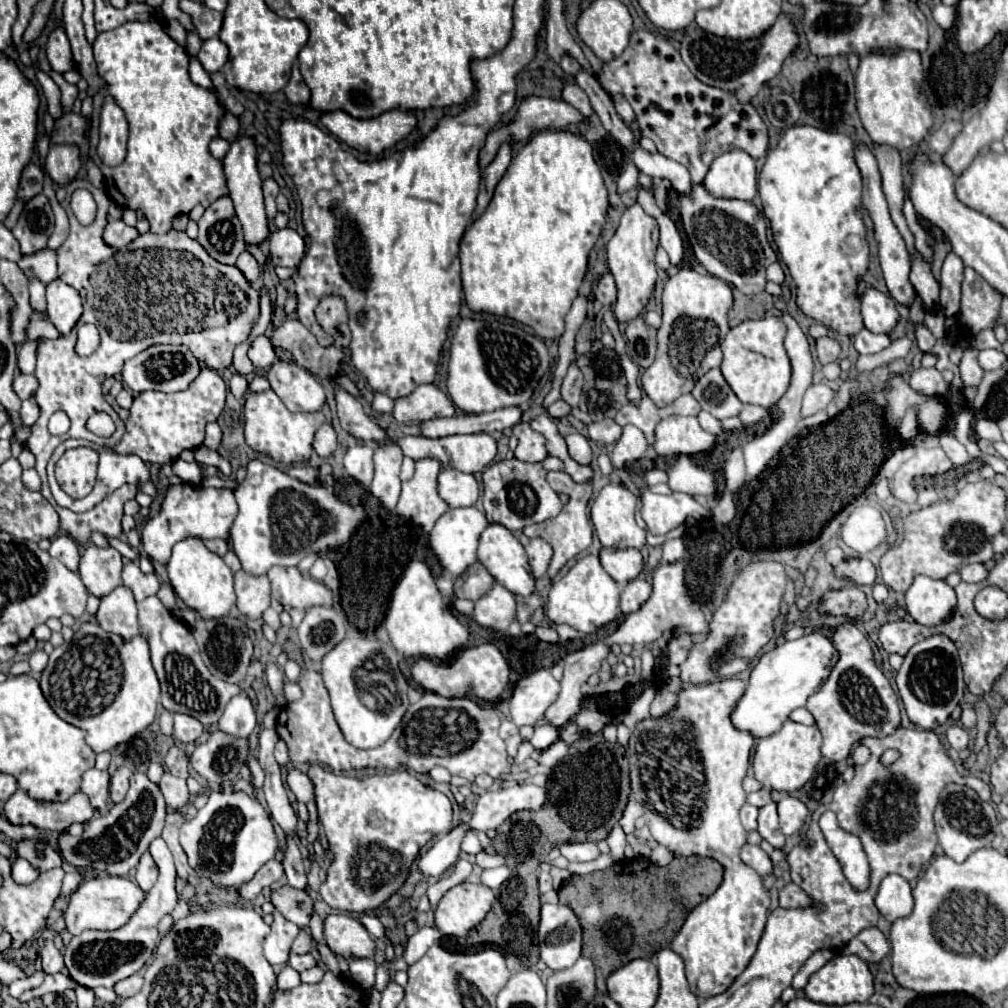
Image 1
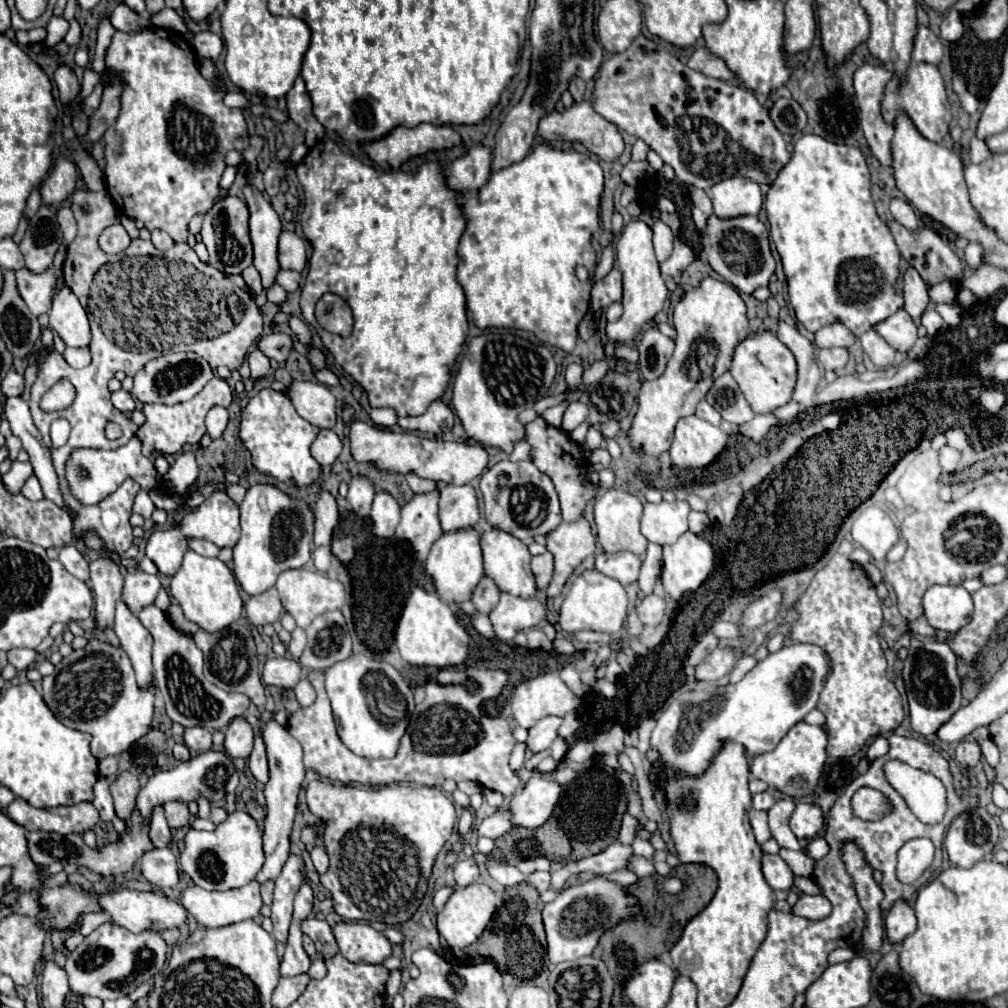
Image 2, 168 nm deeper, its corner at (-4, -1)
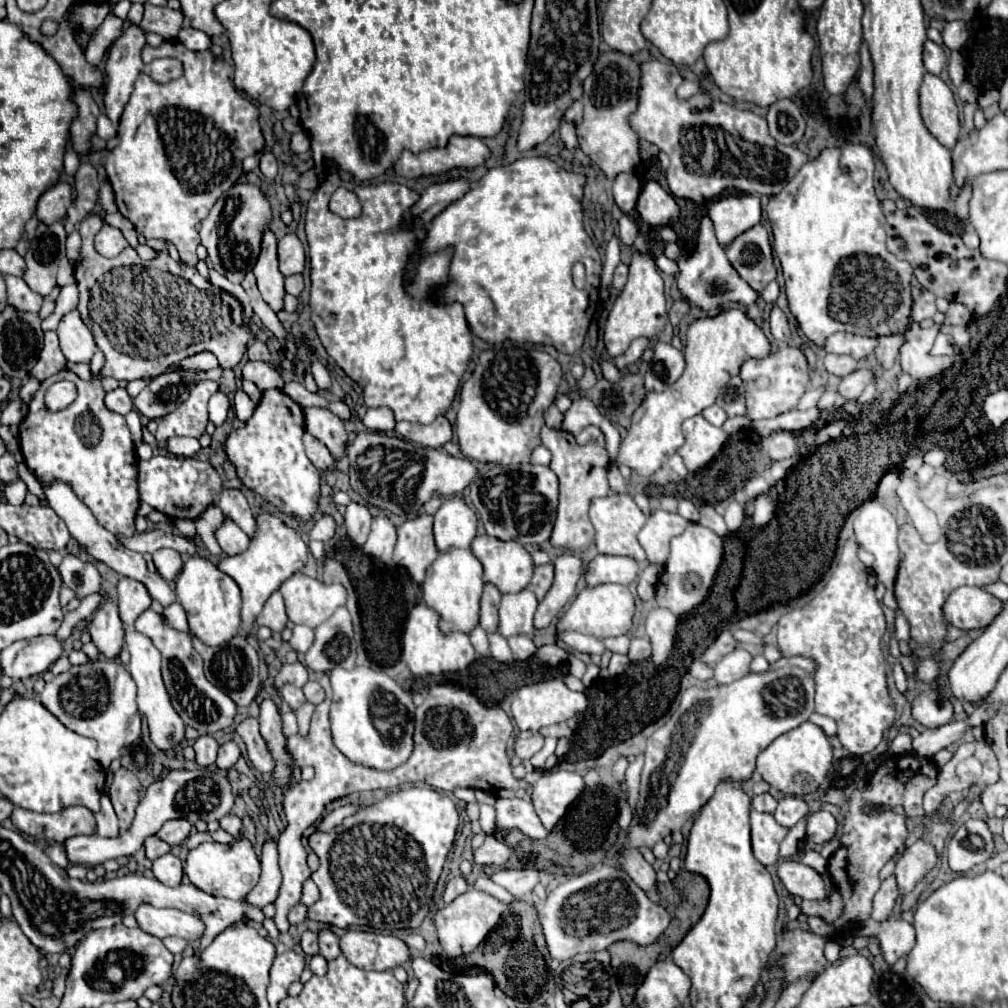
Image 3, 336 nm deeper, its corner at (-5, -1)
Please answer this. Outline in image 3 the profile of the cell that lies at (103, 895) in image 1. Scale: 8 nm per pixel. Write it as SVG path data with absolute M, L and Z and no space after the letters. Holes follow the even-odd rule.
M143 904L135 912L135 918L145 932L157 938L179 936L187 942L193 942L203 936L203 922L197 916L173 908L155 908L151 904Z

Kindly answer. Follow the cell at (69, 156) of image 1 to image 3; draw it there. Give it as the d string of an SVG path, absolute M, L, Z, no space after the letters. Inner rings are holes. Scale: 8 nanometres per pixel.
M59 182L39 198L37 218L43 224L53 224L55 220L61 222L67 216L69 206L71 206L71 186Z

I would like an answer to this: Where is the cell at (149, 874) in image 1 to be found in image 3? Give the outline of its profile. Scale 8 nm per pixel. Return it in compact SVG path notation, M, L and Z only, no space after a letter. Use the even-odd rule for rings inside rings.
M165 854L153 862L155 878L165 886L179 886L183 880L183 864L175 854Z

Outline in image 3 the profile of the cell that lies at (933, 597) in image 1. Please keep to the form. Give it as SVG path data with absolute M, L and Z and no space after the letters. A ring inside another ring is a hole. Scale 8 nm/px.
M977 586L957 588L943 606L947 622L963 630L987 628L1001 610L1003 602Z

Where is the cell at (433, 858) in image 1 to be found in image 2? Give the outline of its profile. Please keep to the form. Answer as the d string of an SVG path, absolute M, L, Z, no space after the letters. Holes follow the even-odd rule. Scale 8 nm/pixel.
M498 810L490 818L486 818L482 824L478 824L476 832L480 836L488 836L488 838L496 840L496 838L500 838L502 834L506 834L512 828L514 828L514 824L510 822L510 812L508 810Z

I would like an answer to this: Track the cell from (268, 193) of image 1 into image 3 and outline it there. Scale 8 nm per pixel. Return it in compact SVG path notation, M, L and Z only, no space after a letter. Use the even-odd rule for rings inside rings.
M265 150L261 154L261 172L265 174L265 178L269 182L273 182L275 176L277 176L277 160L275 160L275 156L269 150Z

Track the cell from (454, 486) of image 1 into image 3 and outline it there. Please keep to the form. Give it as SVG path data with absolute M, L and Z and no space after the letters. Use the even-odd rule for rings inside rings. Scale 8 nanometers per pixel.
M463 498L445 500L433 516L433 534L437 552L449 552L451 548L469 548L477 534L477 516L463 502Z

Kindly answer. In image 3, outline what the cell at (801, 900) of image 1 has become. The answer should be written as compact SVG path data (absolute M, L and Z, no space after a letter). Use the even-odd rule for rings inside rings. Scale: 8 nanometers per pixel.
M833 892L829 900L803 900L801 912L807 916L819 916L825 922L835 922L843 914L843 898L839 892Z

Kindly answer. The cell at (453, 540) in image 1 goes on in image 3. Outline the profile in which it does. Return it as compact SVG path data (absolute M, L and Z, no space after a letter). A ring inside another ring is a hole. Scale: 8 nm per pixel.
M451 550L439 554L435 564L427 570L427 578L421 586L423 602L439 616L441 632L465 632L479 624L479 598L483 592L483 566L469 550Z

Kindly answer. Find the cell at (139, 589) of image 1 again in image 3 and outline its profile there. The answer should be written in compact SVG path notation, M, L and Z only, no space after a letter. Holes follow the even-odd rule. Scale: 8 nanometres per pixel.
M121 578L117 584L117 606L123 624L131 628L137 616L151 606L151 596L141 582L131 578Z

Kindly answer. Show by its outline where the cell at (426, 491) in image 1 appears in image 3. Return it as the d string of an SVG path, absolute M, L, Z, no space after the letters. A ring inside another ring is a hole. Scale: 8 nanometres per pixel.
M423 514L407 520L397 528L397 546L393 562L403 568L417 584L423 582L427 568L435 562L437 548L433 542L433 516Z

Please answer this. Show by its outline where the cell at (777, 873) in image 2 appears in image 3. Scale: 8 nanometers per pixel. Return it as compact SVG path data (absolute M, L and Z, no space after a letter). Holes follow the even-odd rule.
M781 860L779 862L779 878L783 886L799 898L805 900L825 900L827 890L823 878L813 868L795 862L795 860Z

